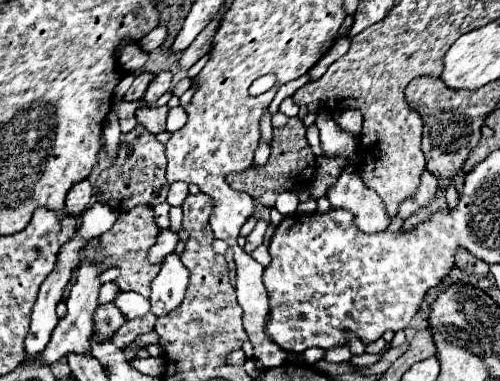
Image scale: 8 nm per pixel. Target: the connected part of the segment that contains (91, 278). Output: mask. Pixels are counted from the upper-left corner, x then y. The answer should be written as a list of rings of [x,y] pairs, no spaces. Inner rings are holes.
[[[97,239],[95,243],[89,245],[89,251],[85,251],[85,263],[81,263],[81,267],[77,269],[77,281],[71,285],[71,295],[67,299],[67,315],[57,323],[51,341],[47,345],[47,349],[37,355],[37,359],[31,359],[25,365],[31,365],[35,361],[45,361],[45,363],[55,363],[57,359],[69,355],[69,353],[77,353],[77,355],[91,355],[91,335],[93,335],[93,315],[95,309],[99,307],[97,303],[97,295],[99,295],[99,277],[101,277],[101,269],[95,263],[95,253],[97,253]]]

